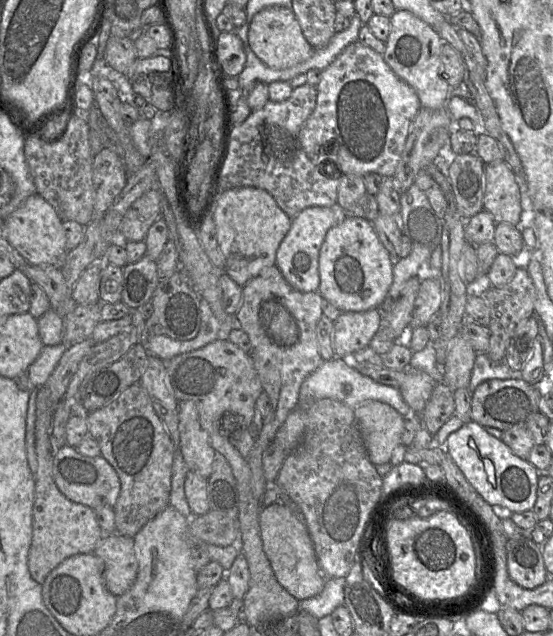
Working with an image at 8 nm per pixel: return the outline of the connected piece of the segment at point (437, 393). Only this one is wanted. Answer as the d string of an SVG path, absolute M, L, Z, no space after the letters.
M436 383L421 414L422 423L431 435L435 435L453 415L455 415L453 392L444 383Z

